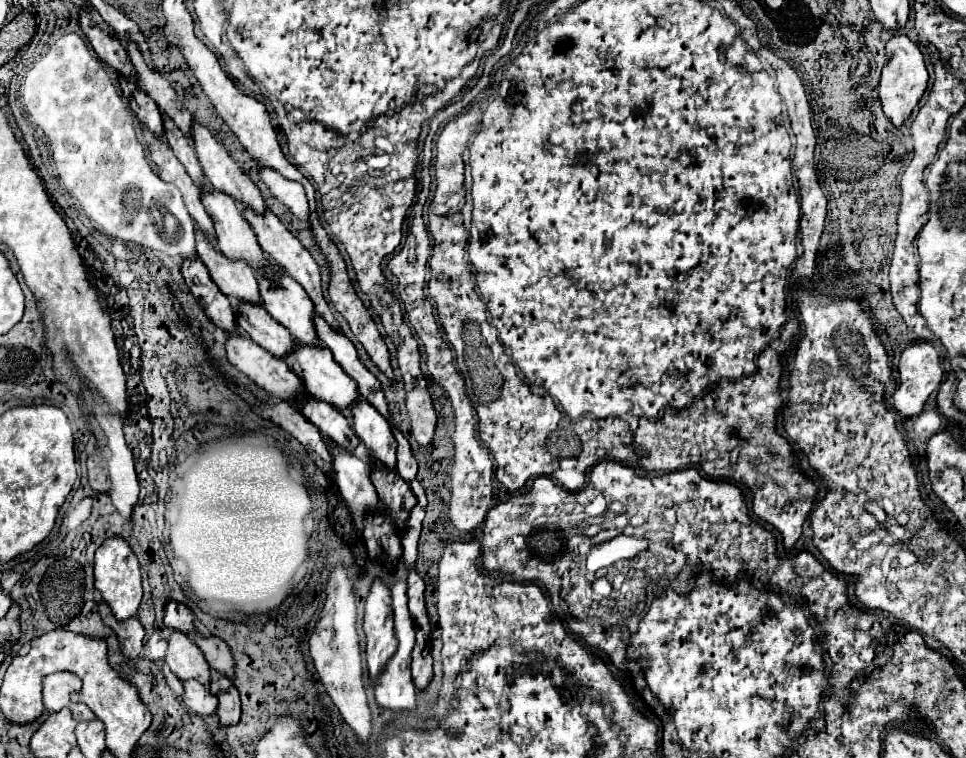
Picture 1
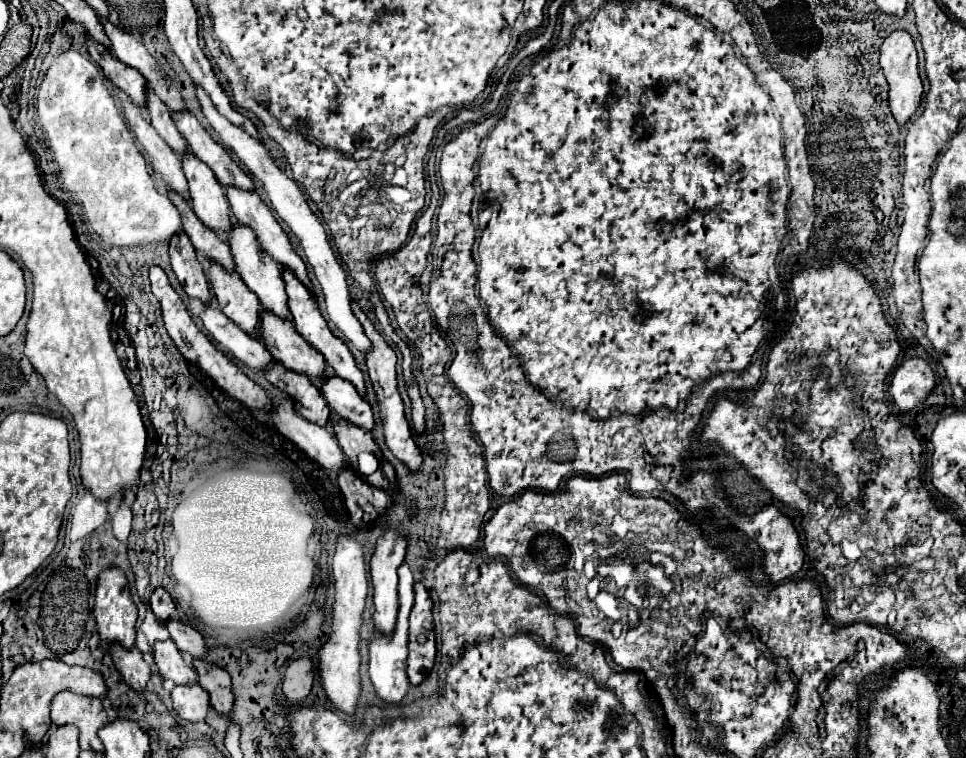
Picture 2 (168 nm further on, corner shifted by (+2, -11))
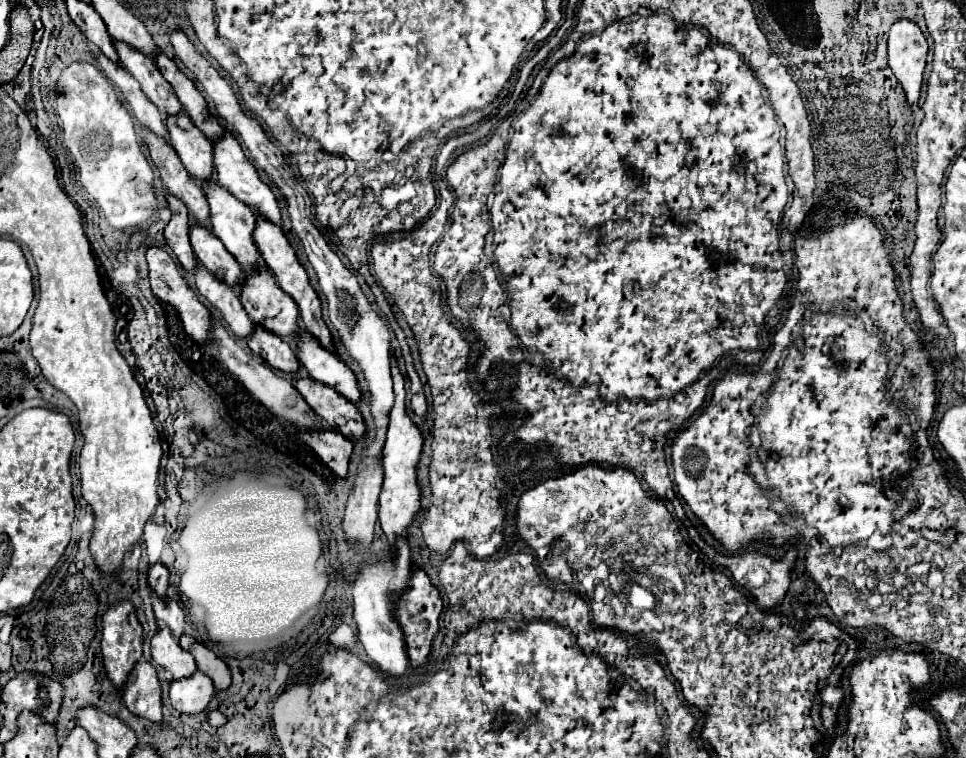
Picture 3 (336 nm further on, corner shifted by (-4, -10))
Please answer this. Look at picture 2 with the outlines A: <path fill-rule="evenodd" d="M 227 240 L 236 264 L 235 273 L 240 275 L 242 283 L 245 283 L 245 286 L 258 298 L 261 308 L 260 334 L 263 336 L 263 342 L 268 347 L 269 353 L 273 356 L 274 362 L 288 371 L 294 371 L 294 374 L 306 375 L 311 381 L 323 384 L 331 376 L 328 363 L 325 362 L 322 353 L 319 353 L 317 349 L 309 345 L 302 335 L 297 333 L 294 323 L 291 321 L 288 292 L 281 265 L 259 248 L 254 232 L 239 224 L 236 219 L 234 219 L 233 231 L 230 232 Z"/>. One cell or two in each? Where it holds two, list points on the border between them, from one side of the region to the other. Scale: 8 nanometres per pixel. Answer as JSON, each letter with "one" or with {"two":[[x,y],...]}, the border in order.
{"A":{"two":[[261,310],[275,317],[290,321]]}}

